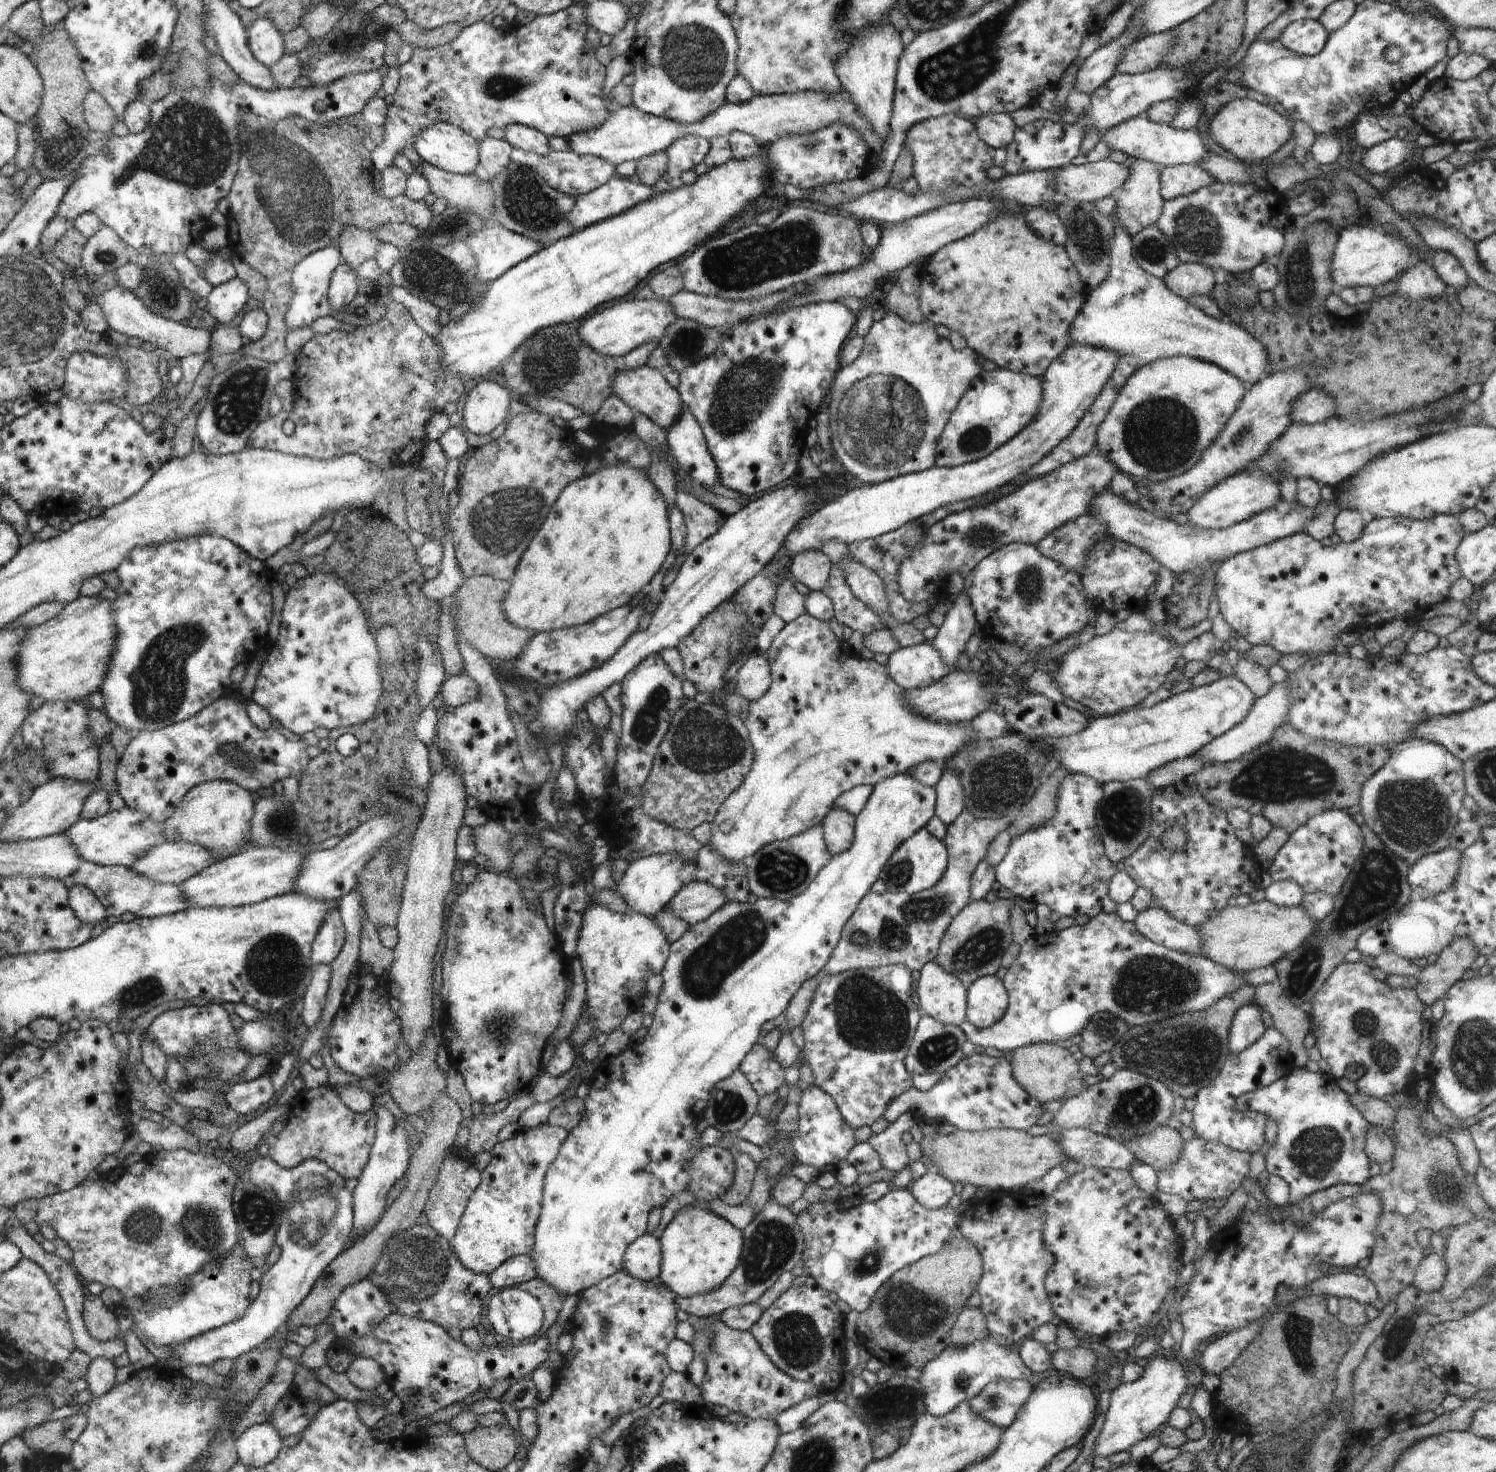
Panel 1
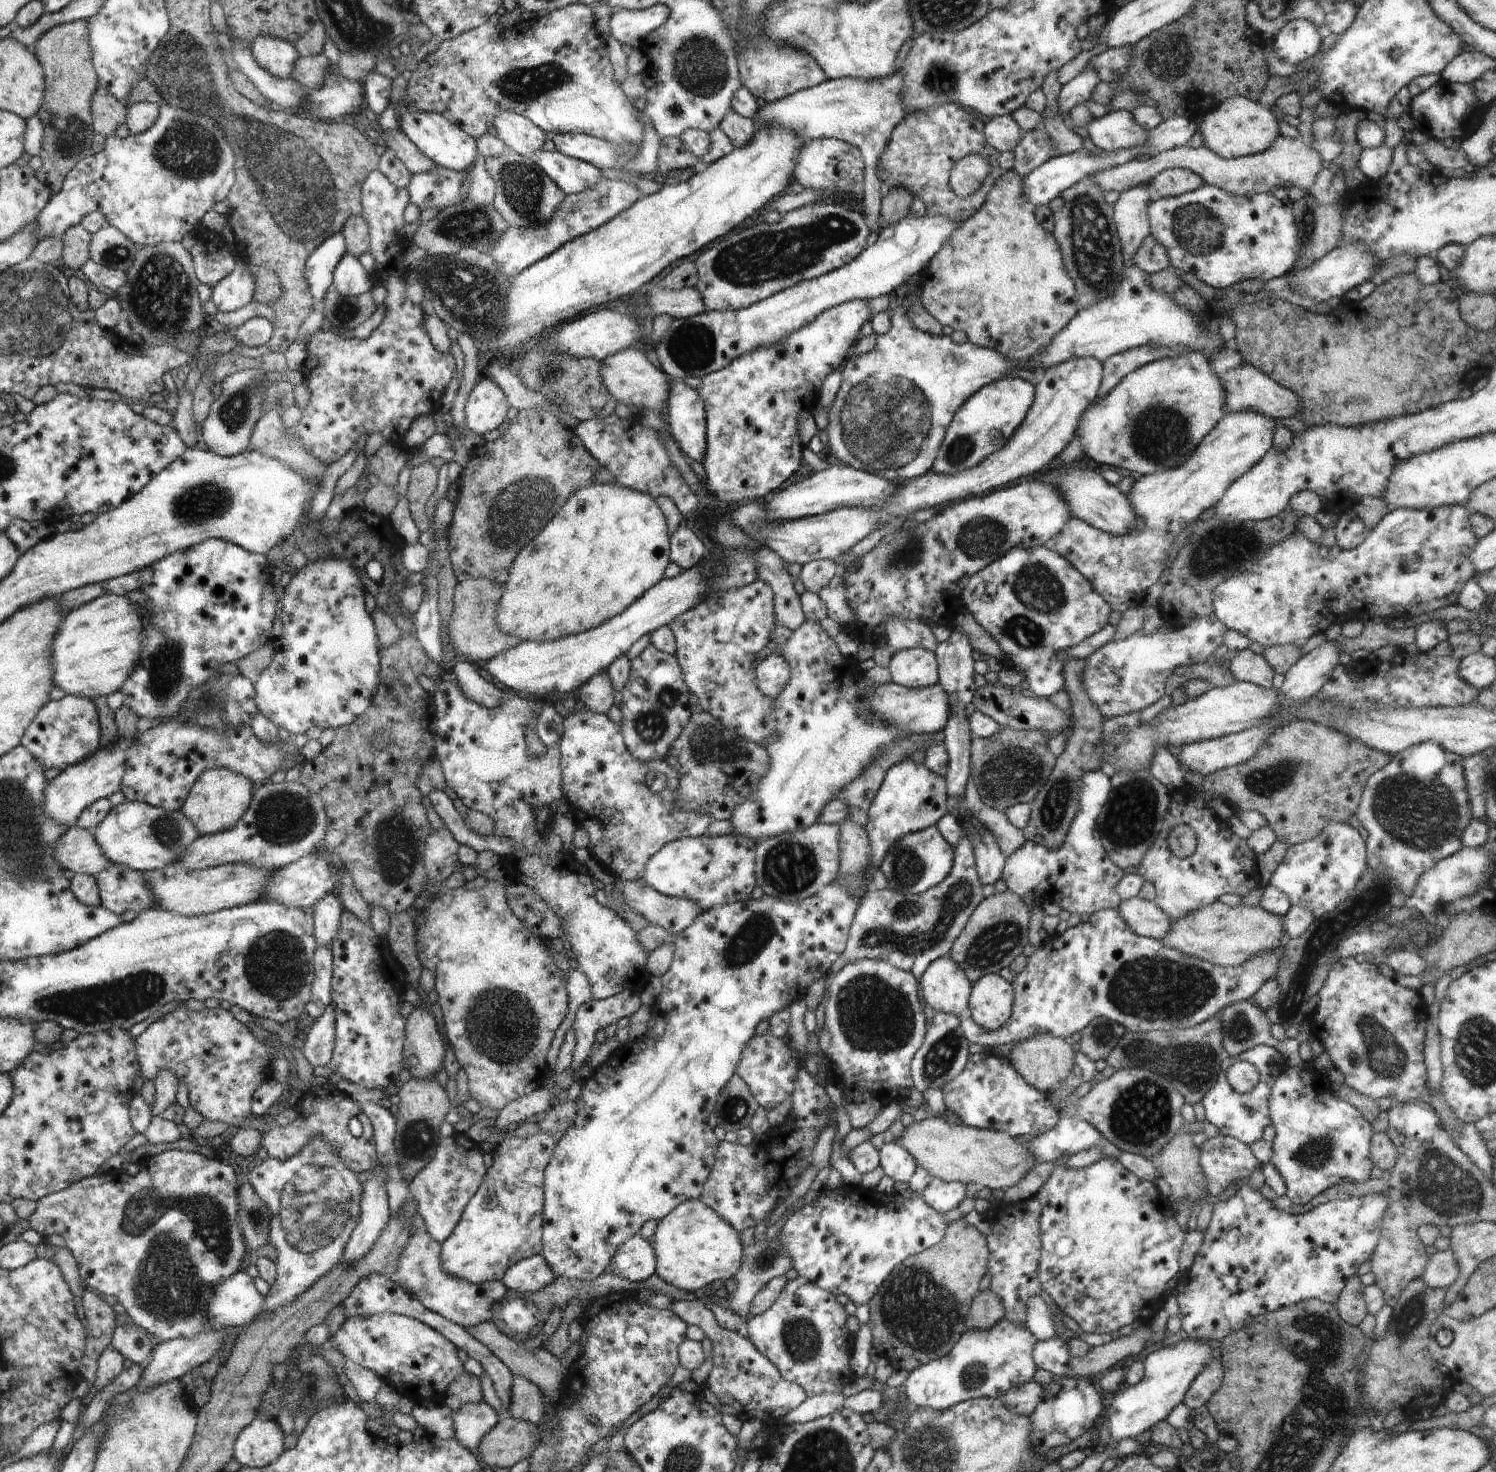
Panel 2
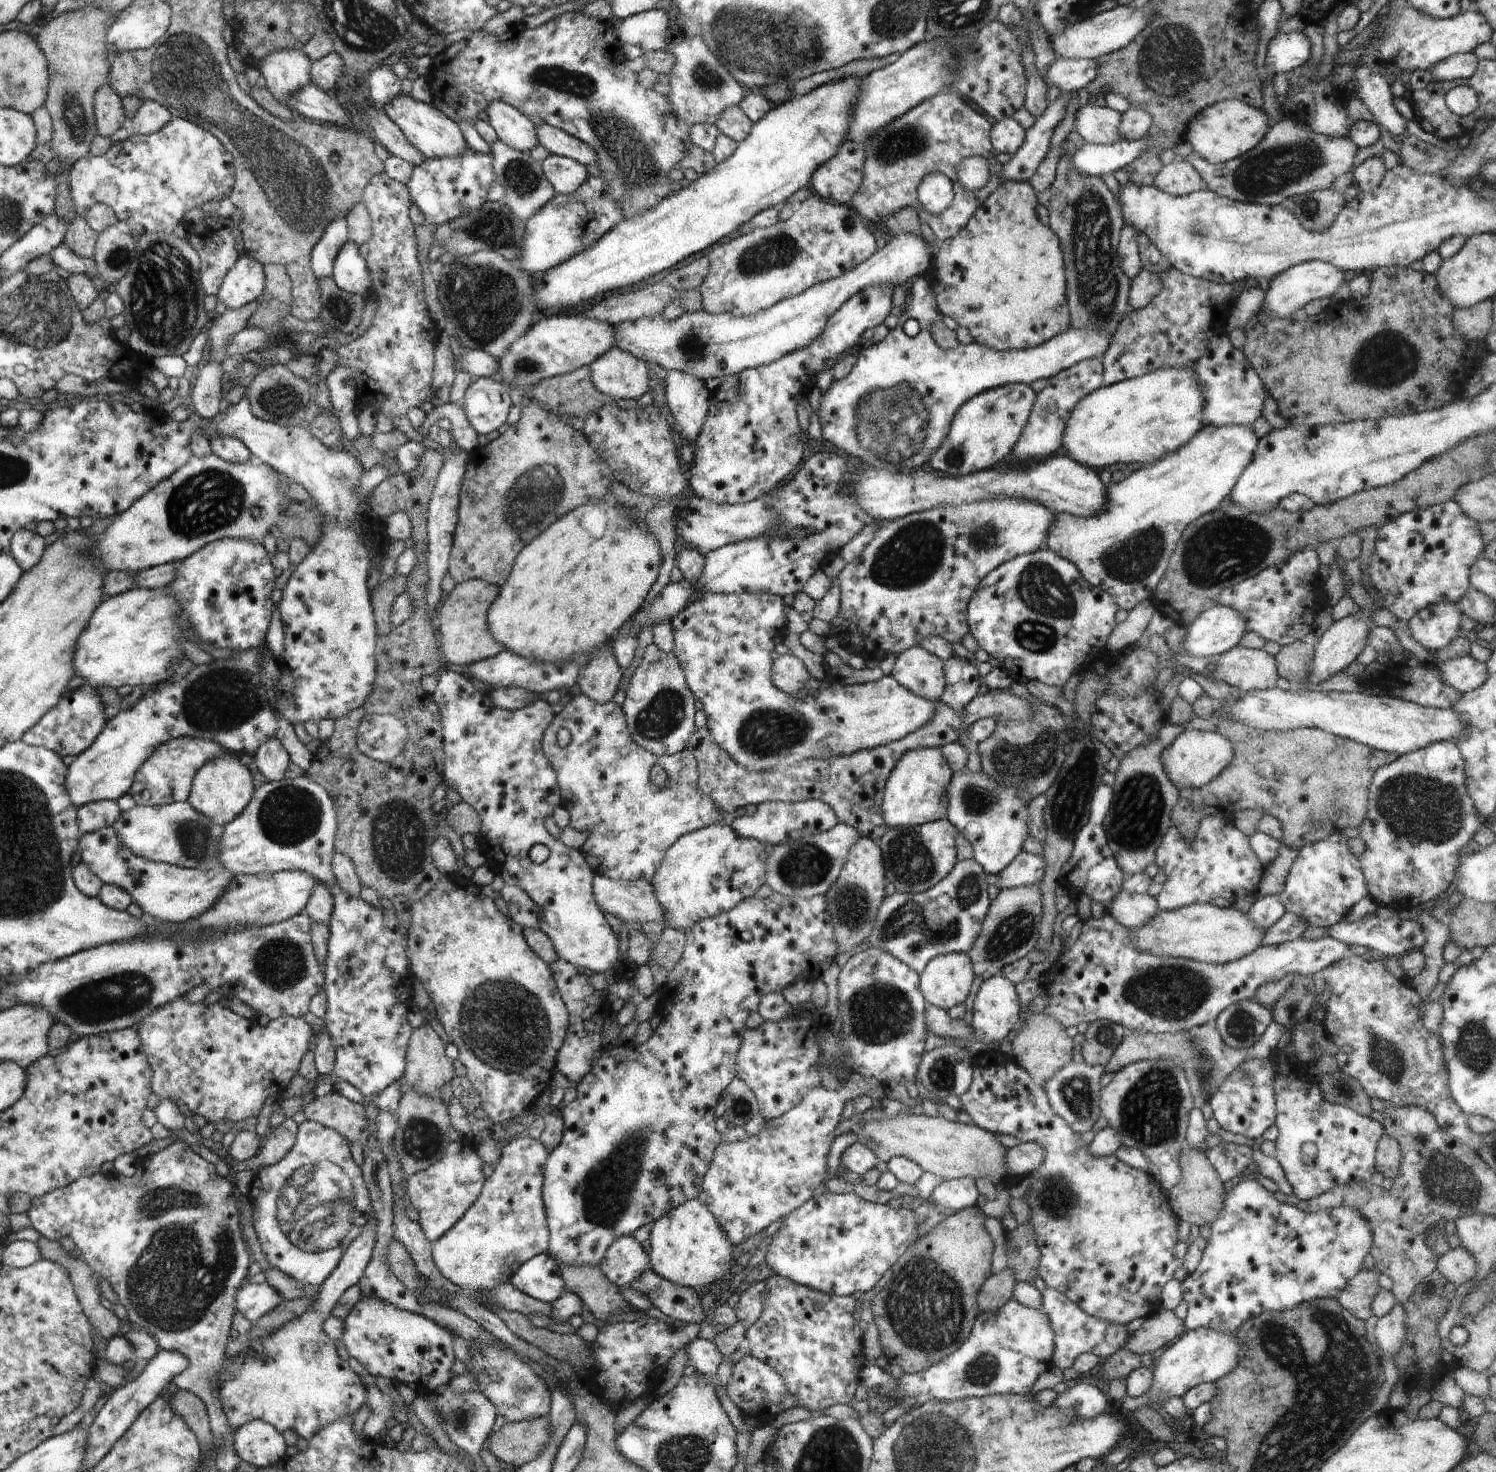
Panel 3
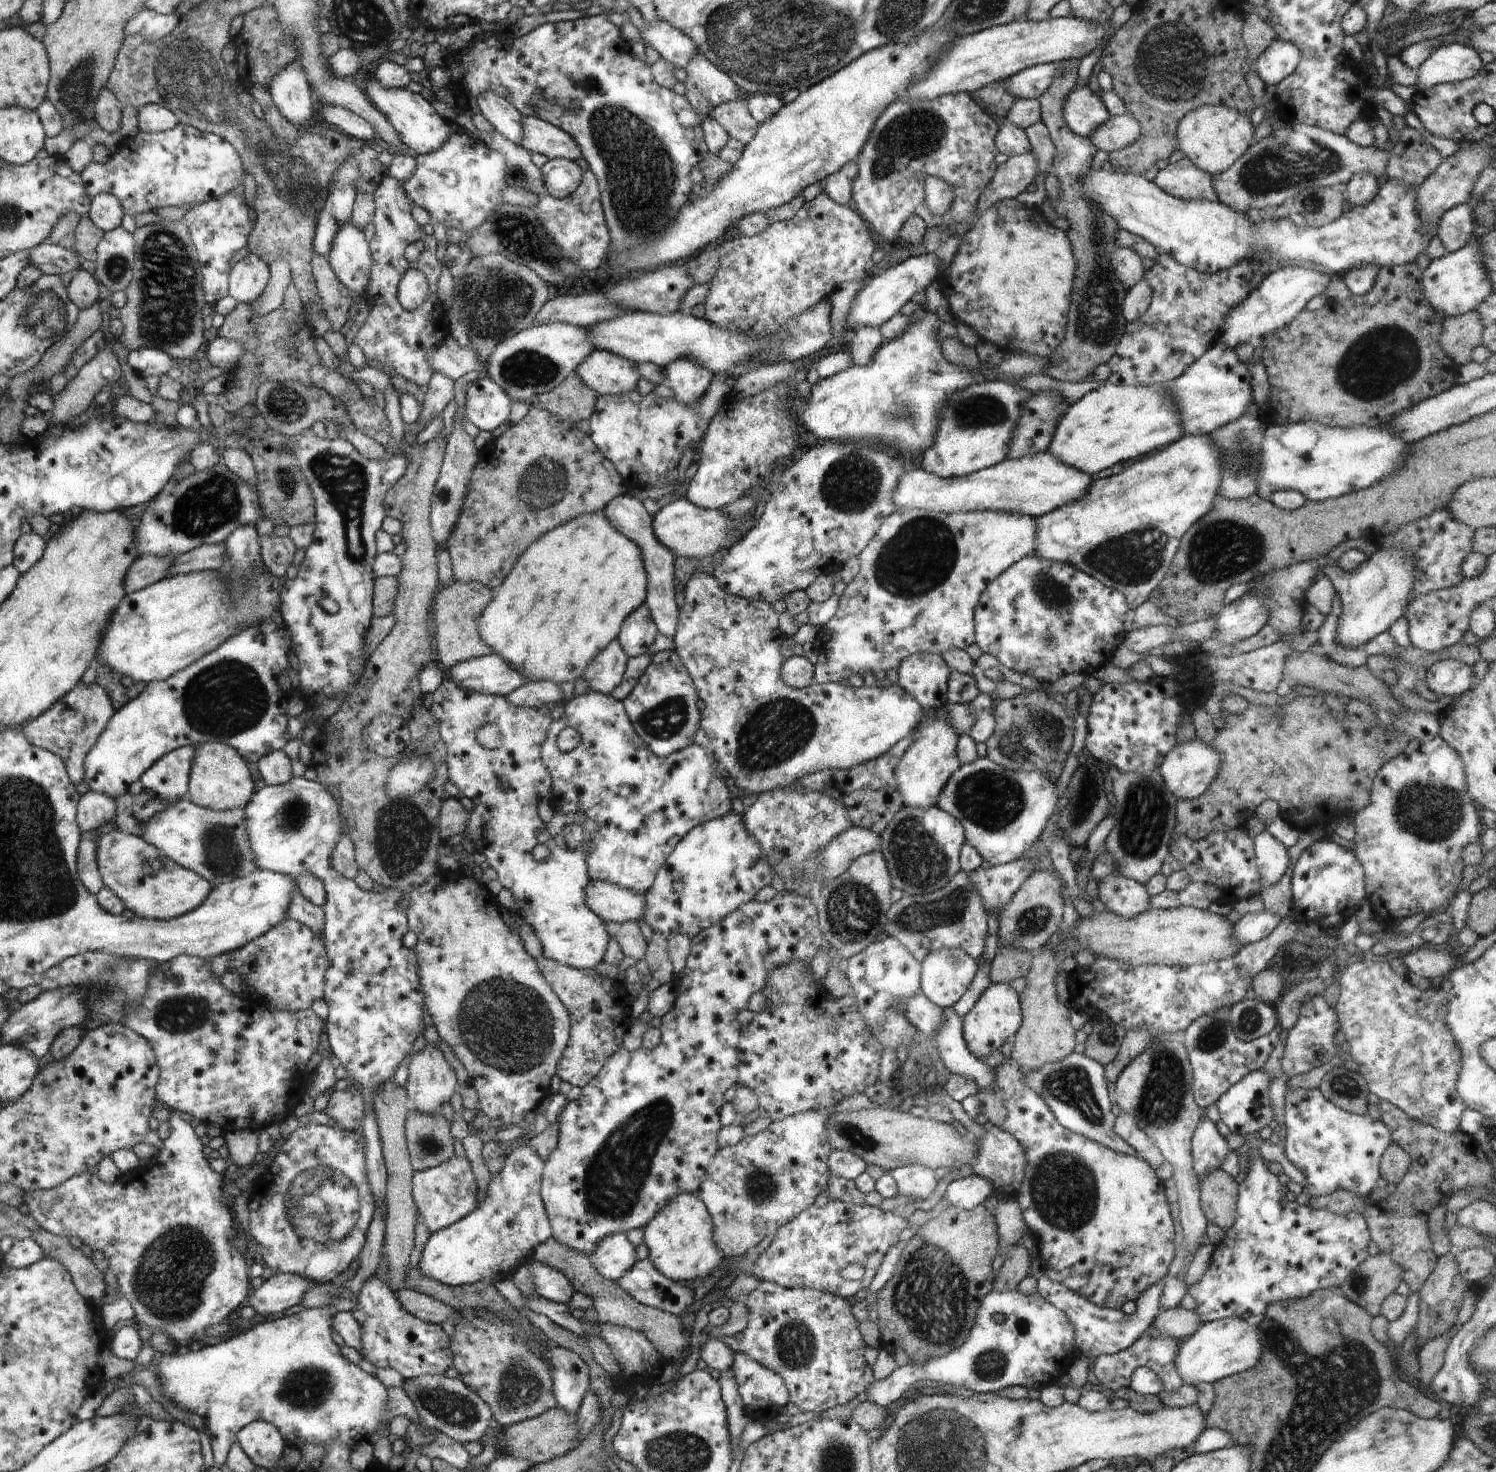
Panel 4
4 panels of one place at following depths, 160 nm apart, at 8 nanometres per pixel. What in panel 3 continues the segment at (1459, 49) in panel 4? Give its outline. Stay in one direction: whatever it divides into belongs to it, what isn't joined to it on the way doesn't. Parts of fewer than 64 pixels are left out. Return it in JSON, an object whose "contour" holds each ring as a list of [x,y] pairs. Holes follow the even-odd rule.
{"contour":[[[1473,52],[1460,53],[1446,60],[1442,60],[1440,64],[1432,66],[1431,79],[1433,81],[1462,81],[1471,78],[1476,72],[1479,59]]]}

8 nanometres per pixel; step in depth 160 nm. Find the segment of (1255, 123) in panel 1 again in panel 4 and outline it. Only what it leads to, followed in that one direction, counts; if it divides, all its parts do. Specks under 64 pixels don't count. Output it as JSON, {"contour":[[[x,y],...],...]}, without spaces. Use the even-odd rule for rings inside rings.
{"contour":[[[1202,105],[1200,108],[1187,112],[1179,123],[1174,126],[1179,148],[1192,164],[1213,176],[1224,172],[1230,165],[1246,152],[1252,145],[1255,127],[1250,118],[1226,105]]]}

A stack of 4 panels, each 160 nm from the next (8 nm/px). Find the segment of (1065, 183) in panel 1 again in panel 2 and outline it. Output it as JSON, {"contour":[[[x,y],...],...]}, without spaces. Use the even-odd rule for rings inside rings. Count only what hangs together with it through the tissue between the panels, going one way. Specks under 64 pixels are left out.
{"contour":[[[1280,135],[1266,150],[1245,157],[1223,159],[1204,145],[1197,149],[1190,146],[1176,147],[1158,153],[1152,158],[1148,157],[1147,160],[1134,159],[1106,172],[1095,174],[1089,180],[1094,181],[1104,191],[1118,190],[1121,193],[1138,185],[1149,184],[1159,172],[1167,168],[1180,167],[1195,172],[1205,184],[1242,196],[1253,193],[1273,194],[1276,188],[1287,186],[1296,186],[1308,192],[1318,172],[1325,166],[1320,153],[1311,144],[1304,143],[1299,137],[1289,139]]]}

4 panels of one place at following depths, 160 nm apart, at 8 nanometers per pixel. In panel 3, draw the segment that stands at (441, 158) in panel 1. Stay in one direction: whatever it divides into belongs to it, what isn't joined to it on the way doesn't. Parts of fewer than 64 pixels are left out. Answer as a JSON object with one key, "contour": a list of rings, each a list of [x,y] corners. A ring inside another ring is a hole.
{"contour":[[[401,94],[394,98],[390,104],[383,106],[382,110],[403,130],[408,141],[416,149],[419,149],[425,158],[452,158],[452,156],[464,154],[462,150],[466,148],[466,142],[464,142],[464,136],[462,136],[460,128],[448,116],[438,112],[436,108],[432,108],[430,103],[416,102],[409,95]]]}

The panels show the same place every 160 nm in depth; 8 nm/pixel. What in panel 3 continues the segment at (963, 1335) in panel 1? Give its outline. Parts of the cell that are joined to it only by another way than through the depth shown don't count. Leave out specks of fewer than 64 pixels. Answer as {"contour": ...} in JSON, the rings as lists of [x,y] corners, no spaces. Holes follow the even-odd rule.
{"contour":[[[1010,1268],[991,1274],[986,1283],[980,1288],[976,1304],[978,1304],[979,1314],[986,1312],[998,1312],[1011,1299],[1016,1284],[1014,1272]]]}

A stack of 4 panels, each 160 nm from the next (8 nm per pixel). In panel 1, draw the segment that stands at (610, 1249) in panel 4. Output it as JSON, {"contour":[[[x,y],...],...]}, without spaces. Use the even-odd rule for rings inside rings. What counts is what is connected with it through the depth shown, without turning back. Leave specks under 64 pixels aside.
{"contour":[[[655,1234],[639,1236],[624,1256],[626,1272],[637,1279],[651,1281],[658,1278],[661,1271],[661,1244]]]}

